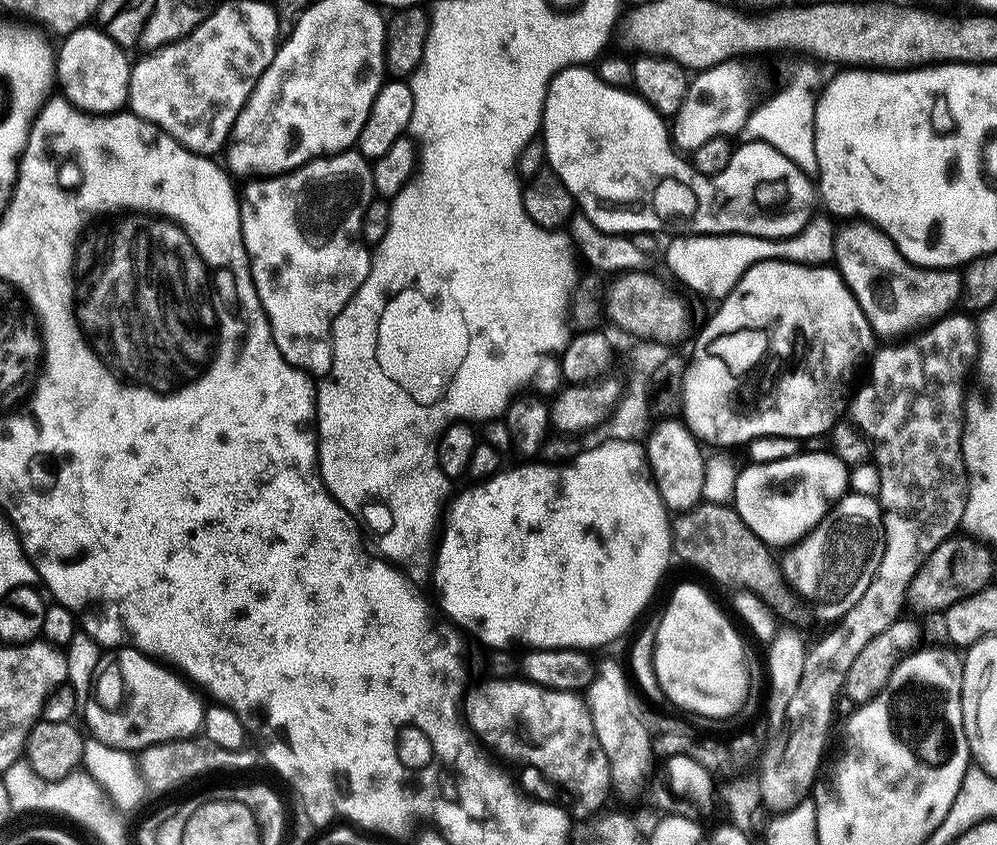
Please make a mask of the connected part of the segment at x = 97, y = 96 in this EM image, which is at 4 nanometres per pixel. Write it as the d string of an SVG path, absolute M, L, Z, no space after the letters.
M96 26L76 28L72 32L67 33L67 35L63 37L63 40L64 45L62 45L61 48L58 48L58 55L56 56L56 75L58 77L59 87L60 84L64 87L64 89L62 89L64 98L71 101L76 108L81 108L84 112L91 112L93 114L111 114L121 111L128 102L128 83L130 82L130 74L132 73L132 64L130 63L130 59L128 60L129 53L125 51L125 49L119 48L115 42L103 32L103 30Z

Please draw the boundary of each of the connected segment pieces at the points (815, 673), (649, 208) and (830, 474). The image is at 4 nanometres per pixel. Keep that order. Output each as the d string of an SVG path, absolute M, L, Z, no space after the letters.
M956 315L942 316L899 342L885 343L888 344L885 348L877 347L870 356L872 369L868 372L868 381L853 396L851 393L846 408L847 415L852 415L850 420L856 432L870 442L870 456L881 475L878 499L880 514L884 517L884 553L874 578L870 578L870 586L866 586L866 594L862 594L862 598L858 598L858 602L854 602L854 606L850 606L850 610L846 610L846 614L835 621L834 626L829 627L832 629L816 645L812 644L805 654L798 688L826 688L826 718L834 718L838 697L844 691L846 670L850 670L854 658L858 658L858 653L870 638L882 634L886 626L901 619L903 612L900 611L904 604L906 608L912 580L930 554L934 554L937 546L961 527L964 519L970 483L962 452L966 423L964 387L968 384L972 368L974 372L978 364L980 333L977 321L971 315Z
M573 66L571 68L563 68L562 71L552 77L548 83L546 90L546 98L544 99L544 118L542 121L542 139L544 141L544 155L546 164L551 171L556 173L556 177L566 186L566 190L570 190L573 200L576 201L579 211L584 214L586 219L594 224L600 231L633 234L638 232L648 232L653 234L663 233L662 227L659 226L659 221L656 221L656 215L653 211L653 203L650 201L654 190L657 189L657 183L665 181L665 176L676 178L679 184L687 187L695 196L695 211L693 213L693 221L688 223L685 229L674 227L671 230L671 235L675 236L716 236L716 235L754 235L760 239L770 240L786 240L792 236L799 234L814 217L812 207L817 207L818 204L818 188L815 183L810 181L809 173L804 172L794 162L790 162L790 158L786 158L786 154L782 154L774 146L770 146L765 140L750 140L745 139L744 145L737 147L730 158L730 166L726 166L726 170L722 170L722 174L717 176L707 176L706 174L698 174L698 170L694 167L677 149L674 147L670 135L669 125L666 123L665 117L656 112L648 105L641 96L636 95L635 91L628 88L615 88L606 82L602 82L602 78L588 66Z
M797 451L795 456L782 458L778 462L765 464L749 463L748 468L741 467L736 473L736 485L732 500L738 515L750 530L765 544L791 546L808 535L811 528L816 528L818 522L828 513L830 502L835 502L849 491L849 465L844 464L831 451L804 452Z

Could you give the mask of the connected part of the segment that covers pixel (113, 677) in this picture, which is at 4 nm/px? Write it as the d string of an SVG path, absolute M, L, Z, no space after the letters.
M131 646L121 647L113 651L111 656L112 661L97 671L92 691L85 701L87 704L82 708L83 712L85 710L84 718L88 722L90 730L88 732L93 737L112 747L136 754L155 744L165 744L171 740L187 740L195 737L203 729L205 697L179 671Z

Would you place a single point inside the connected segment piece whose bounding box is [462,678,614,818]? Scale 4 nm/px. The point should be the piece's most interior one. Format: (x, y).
(551, 730)

